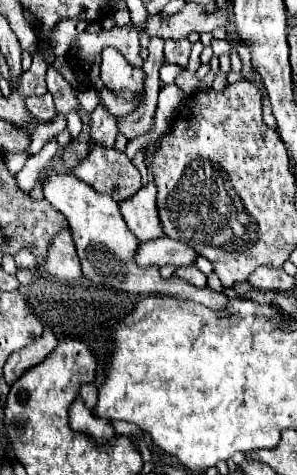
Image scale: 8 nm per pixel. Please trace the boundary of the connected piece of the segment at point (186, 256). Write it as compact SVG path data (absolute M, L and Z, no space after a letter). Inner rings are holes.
M160 237L160 239L152 239L140 245L138 253L136 253L136 263L140 265L192 265L196 261L198 253L184 245L182 241L172 241L170 237Z

